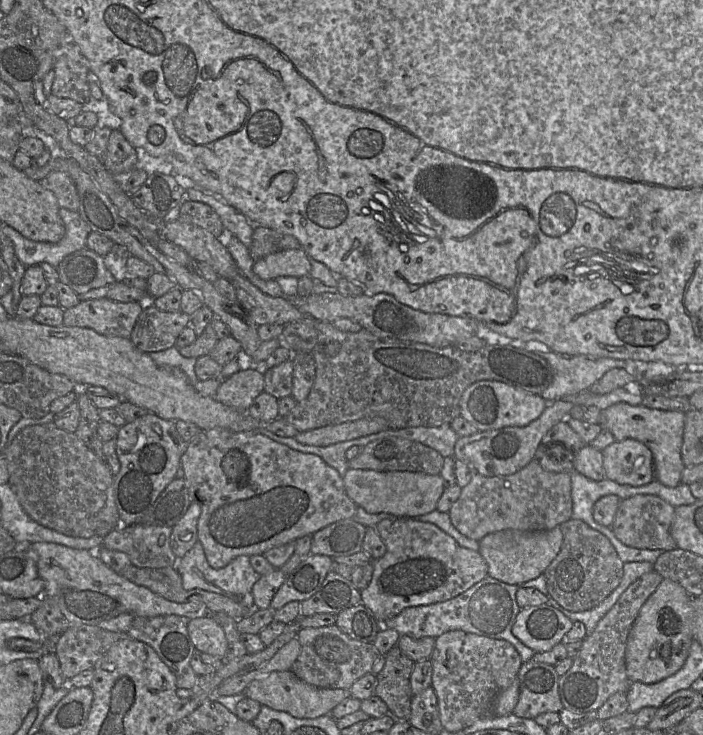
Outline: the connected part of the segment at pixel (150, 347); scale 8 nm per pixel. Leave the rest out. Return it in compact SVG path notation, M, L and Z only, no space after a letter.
M145 302L129 336L140 351L150 353L175 345L180 332L190 325L190 316L184 312L162 311Z

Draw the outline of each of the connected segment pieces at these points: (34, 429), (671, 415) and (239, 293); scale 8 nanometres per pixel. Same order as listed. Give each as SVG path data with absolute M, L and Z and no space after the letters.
M53 422L29 425L20 429L12 440L7 440L7 445L2 451L2 458L6 462L8 471L8 482L10 489L15 494L18 502L28 516L35 522L64 535L80 538L91 538L94 536L106 537L111 531L121 525L117 506L114 500L113 475L105 459L98 457L90 450L73 432L68 432L57 427Z
M621 402L601 411L600 425L602 429L608 430L617 441L634 439L647 446L653 455L654 477L661 484L676 487L681 483L682 472L685 468L681 458L685 413Z
M241 273L230 281L241 306L257 325L285 325L309 317L293 305L288 298L272 297L263 293Z

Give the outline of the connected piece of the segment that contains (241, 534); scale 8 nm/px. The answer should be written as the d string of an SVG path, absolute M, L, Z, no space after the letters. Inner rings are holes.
M225 428L200 429L196 436L187 443L187 449L181 456L181 468L191 501L201 507L201 514L197 524L198 539L203 546L209 565L214 569L225 567L238 556L261 555L271 548L295 542L297 539L307 535L313 535L340 520L353 519L357 509L357 505L348 497L345 491L343 477L322 458L315 454L294 450L256 431L235 432Z

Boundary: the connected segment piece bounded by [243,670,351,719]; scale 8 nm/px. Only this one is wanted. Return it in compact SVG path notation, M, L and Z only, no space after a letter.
M291 670L275 671L252 681L243 692L244 697L258 701L274 710L285 711L296 718L318 718L330 715L343 700L351 697L348 689L318 688L299 679Z

